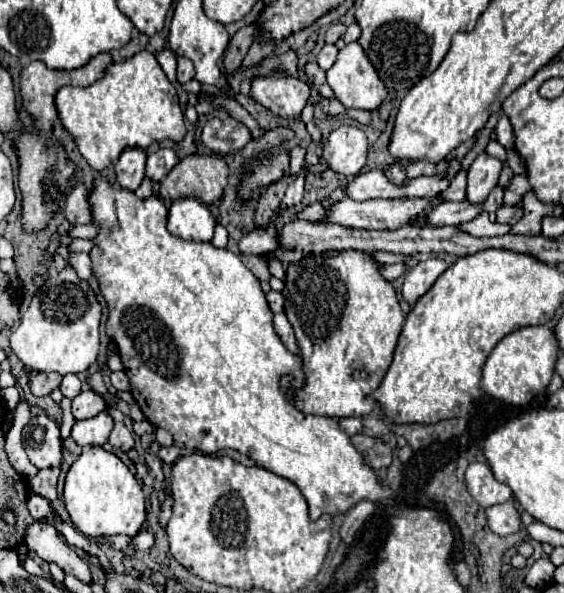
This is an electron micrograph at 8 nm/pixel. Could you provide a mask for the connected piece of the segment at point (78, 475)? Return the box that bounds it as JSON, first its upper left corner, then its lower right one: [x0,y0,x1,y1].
[64,445,146,537]

